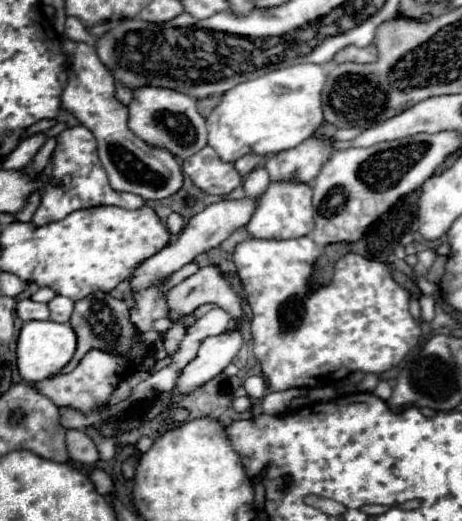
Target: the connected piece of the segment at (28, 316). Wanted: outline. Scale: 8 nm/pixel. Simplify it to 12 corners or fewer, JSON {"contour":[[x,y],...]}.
{"contour":[[31,299],[17,303],[21,321],[49,319],[49,307]]}

